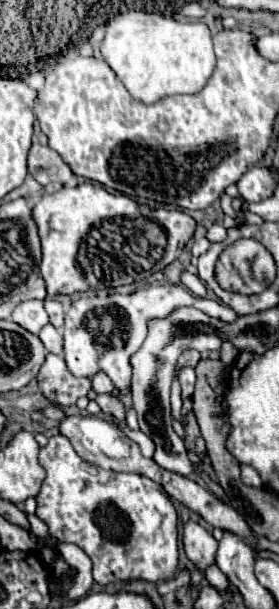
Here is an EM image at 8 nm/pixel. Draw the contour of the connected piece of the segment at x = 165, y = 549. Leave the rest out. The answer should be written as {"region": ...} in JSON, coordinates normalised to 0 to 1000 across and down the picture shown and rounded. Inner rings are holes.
{"region":[[[197,714],[140,744],[161,770],[125,846],[176,865],[183,882],[269,892],[333,921],[348,957],[613,951],[634,941],[634,846],[570,793],[484,780],[376,773],[290,754],[233,714]]]}

